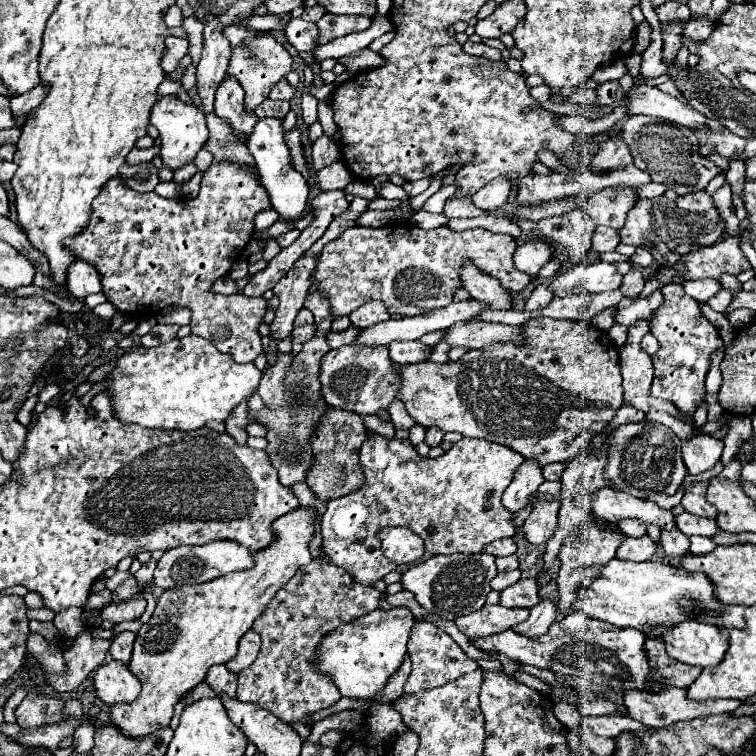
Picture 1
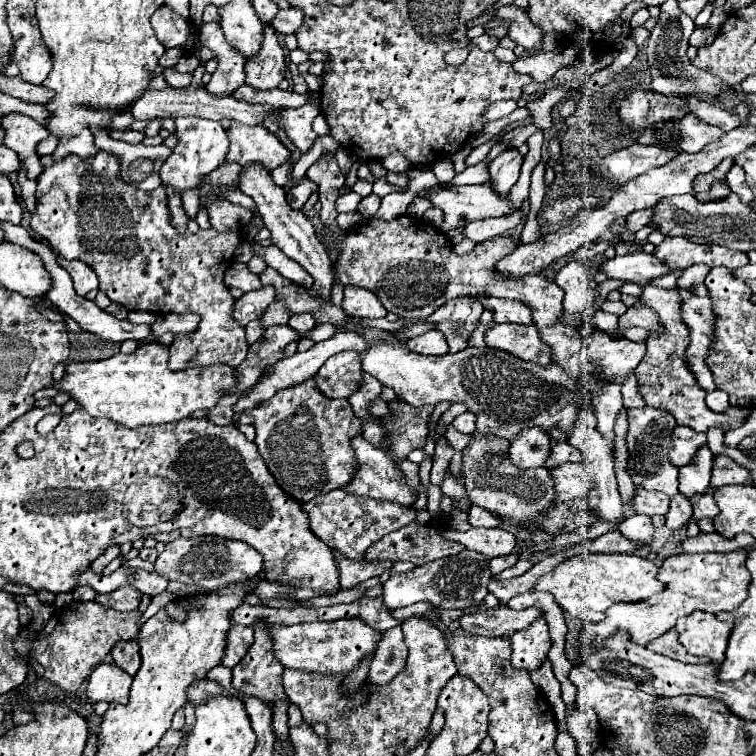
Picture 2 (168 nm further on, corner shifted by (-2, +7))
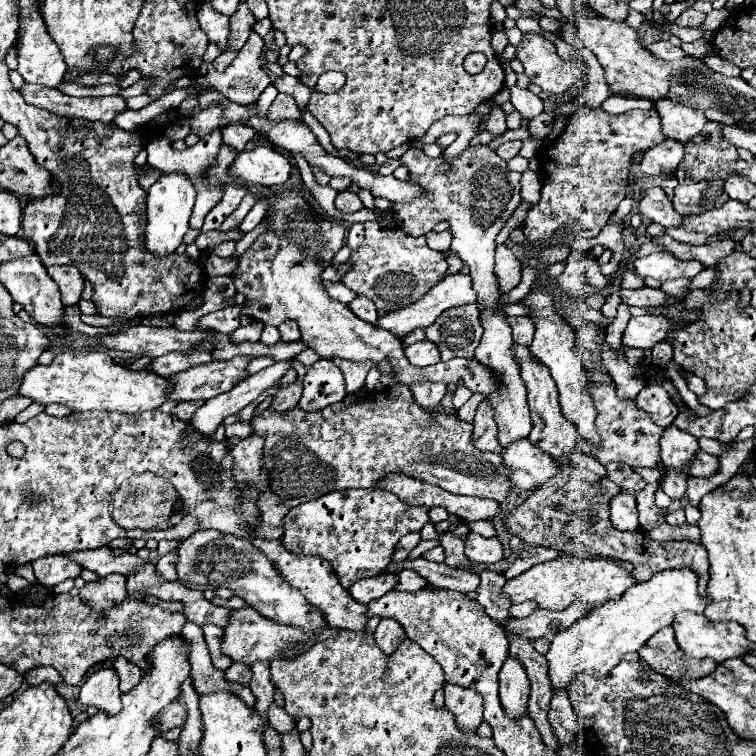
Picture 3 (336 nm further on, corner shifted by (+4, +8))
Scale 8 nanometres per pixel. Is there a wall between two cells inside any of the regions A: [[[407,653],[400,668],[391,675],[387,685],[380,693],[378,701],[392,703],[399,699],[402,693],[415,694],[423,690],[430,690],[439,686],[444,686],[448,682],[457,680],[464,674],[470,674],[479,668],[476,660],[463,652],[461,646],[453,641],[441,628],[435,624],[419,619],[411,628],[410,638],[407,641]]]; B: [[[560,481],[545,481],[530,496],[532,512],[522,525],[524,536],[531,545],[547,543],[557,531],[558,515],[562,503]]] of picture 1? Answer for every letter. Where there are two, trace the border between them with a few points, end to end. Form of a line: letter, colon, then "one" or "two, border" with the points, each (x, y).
A: two, border (408, 654), (411, 668), (404, 683), (404, 692)
B: one

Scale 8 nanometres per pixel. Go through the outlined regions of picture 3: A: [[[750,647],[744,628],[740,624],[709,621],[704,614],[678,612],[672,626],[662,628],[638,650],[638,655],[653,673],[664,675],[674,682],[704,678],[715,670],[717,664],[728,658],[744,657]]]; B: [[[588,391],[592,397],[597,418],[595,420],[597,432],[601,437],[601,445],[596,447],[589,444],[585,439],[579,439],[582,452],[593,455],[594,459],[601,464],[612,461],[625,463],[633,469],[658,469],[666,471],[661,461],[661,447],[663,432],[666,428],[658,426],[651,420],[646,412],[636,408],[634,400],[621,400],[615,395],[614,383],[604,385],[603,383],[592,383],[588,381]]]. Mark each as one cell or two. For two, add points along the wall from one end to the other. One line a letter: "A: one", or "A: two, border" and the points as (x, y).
A: two, border (672, 626), (675, 643), (688, 655), (700, 658), (710, 657), (717, 663)
B: one

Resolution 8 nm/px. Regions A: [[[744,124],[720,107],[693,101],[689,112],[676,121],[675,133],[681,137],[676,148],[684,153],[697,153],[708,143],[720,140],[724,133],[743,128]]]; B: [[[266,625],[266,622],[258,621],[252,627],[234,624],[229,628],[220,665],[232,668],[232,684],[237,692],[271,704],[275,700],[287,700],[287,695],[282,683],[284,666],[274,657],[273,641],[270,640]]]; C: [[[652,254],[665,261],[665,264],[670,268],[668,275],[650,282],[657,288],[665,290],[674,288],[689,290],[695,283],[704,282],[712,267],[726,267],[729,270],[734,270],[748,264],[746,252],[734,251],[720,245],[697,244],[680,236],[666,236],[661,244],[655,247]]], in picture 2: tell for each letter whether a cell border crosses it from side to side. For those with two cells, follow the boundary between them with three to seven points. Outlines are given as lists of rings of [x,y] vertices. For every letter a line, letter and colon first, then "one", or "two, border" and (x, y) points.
A: two, border (687, 112), (693, 112), (703, 121), (718, 127), (723, 134)
B: two, border (254, 626), (253, 642), (232, 668)
C: two, border (711, 267), (704, 263), (690, 264), (676, 277), (676, 287)

